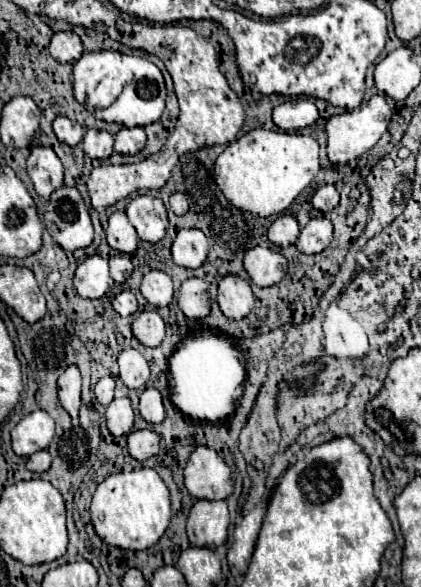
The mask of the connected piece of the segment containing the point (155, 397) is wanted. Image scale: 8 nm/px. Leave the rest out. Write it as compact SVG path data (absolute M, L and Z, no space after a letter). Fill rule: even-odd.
M146 389L140 395L138 411L146 423L162 423L164 419L164 405L162 405L162 395L158 389Z

